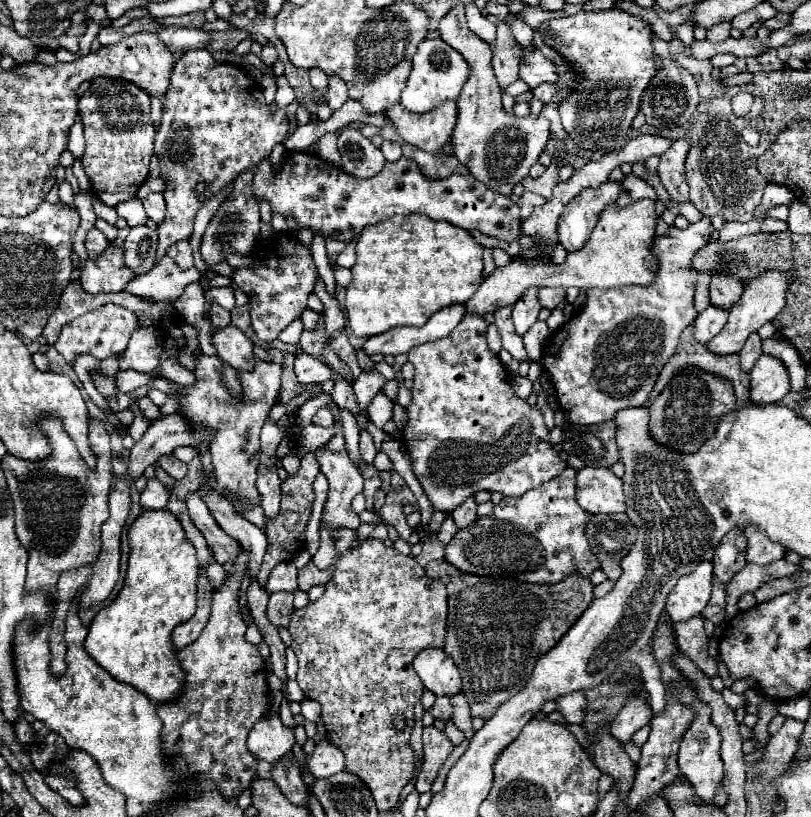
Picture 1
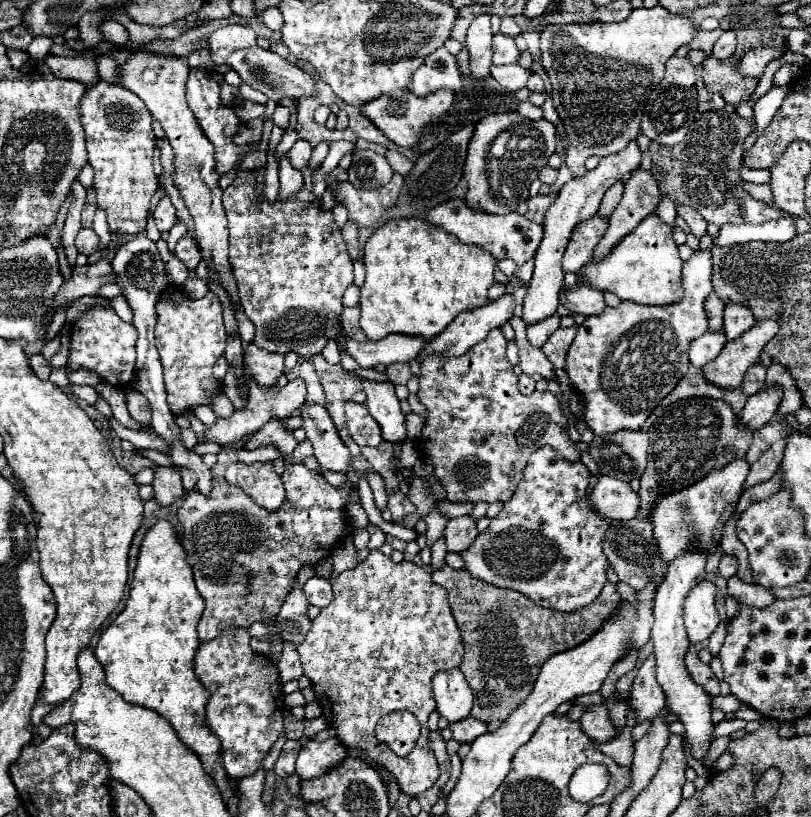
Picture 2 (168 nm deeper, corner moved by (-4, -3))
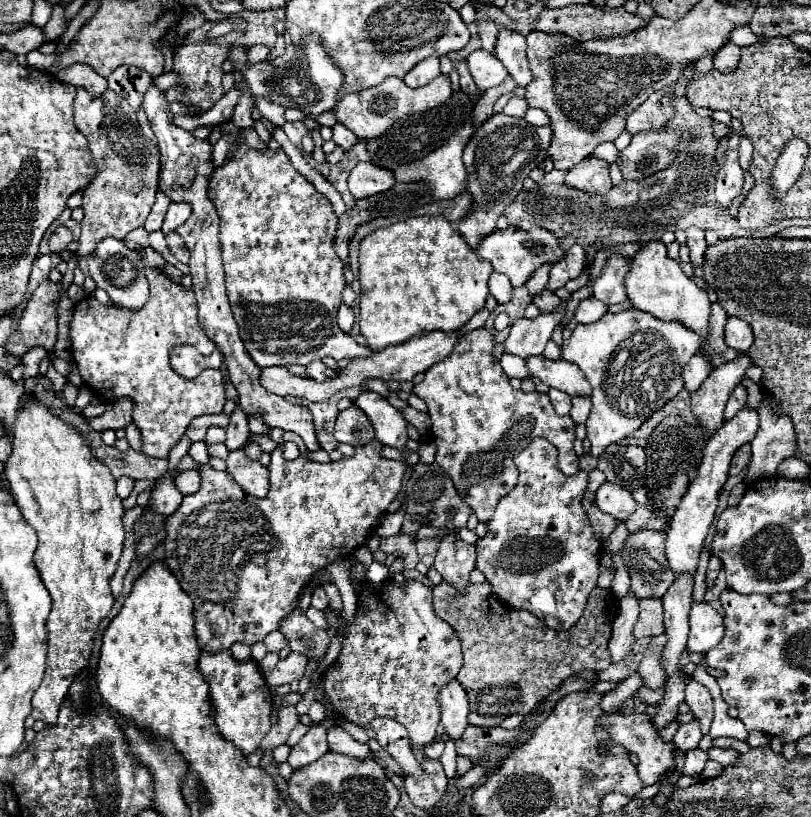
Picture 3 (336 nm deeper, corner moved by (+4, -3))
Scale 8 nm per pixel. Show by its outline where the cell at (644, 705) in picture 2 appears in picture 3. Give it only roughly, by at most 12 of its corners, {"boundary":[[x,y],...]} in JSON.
{"boundary":[[665,635],[653,637],[637,673],[649,689],[661,687],[661,647]]}

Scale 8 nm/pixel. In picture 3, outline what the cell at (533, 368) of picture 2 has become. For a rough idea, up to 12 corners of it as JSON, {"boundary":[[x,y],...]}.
{"boundary":[[525,359],[531,377],[567,395],[589,395],[581,371],[563,359]]}

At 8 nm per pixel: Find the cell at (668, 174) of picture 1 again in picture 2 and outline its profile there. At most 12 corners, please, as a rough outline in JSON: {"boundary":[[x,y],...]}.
{"boundary":[[677,207],[677,213],[691,227],[691,235],[703,237],[707,221],[691,207]]}

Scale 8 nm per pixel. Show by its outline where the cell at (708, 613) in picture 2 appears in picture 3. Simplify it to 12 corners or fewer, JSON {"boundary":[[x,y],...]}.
{"boundary":[[705,601],[691,605],[687,649],[707,653],[723,639],[723,617]]}

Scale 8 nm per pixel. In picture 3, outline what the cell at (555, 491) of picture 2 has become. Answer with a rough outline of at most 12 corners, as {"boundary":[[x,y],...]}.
{"boundary":[[533,439],[475,569],[565,631],[599,575],[587,471]]}

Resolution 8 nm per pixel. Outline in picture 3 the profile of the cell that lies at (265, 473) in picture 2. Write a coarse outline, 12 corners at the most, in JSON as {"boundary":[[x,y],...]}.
{"boundary":[[241,449],[227,457],[227,473],[255,497],[269,493],[269,471]]}

